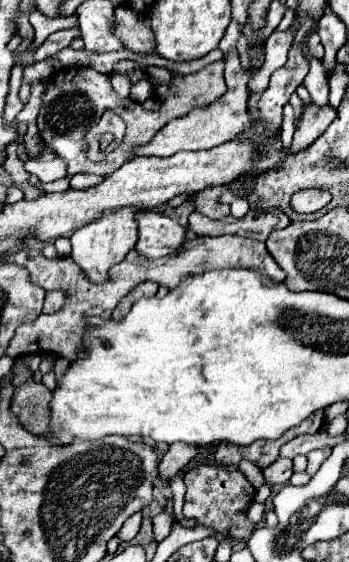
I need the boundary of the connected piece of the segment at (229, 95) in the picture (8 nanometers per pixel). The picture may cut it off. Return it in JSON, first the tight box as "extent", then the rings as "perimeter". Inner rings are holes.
{"extent":[136,53,258,157],"perimeter":[[[230,53],[226,57],[226,71],[224,71],[224,77],[226,77],[226,85],[228,85],[228,91],[222,99],[218,99],[216,103],[212,103],[210,107],[206,109],[194,109],[190,111],[188,115],[180,117],[180,119],[174,119],[170,121],[166,127],[162,127],[156,137],[138,147],[136,155],[156,155],[156,157],[168,157],[168,155],[174,155],[178,151],[200,151],[200,149],[212,149],[220,143],[226,143],[226,141],[232,141],[234,137],[246,133],[252,129],[254,121],[250,117],[250,111],[248,111],[248,99],[250,99],[250,89],[248,89],[248,81],[252,79],[258,69],[246,71],[242,69],[240,65],[240,59],[238,59],[238,53]]]}

